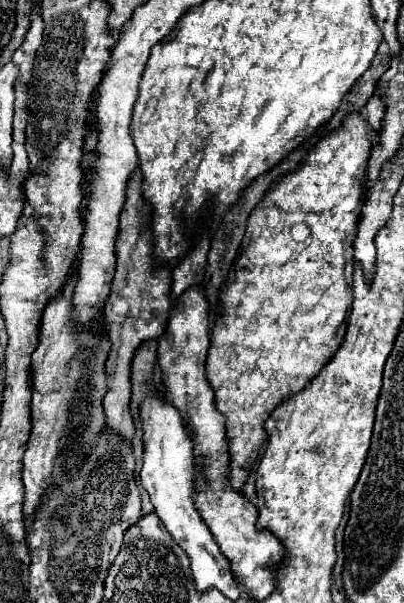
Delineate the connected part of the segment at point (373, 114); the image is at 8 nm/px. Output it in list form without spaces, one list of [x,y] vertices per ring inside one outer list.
[[[378,92],[372,94],[372,98],[368,100],[368,104],[364,106],[366,110],[366,116],[368,116],[368,122],[374,130],[374,134],[380,134],[380,122],[384,120],[384,100],[380,98]]]

